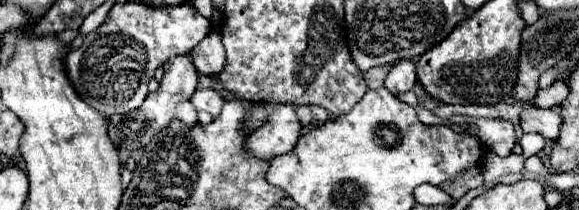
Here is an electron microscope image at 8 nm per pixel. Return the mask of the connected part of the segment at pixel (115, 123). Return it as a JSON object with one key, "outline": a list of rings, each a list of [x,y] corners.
{"outline":[[[181,54],[181,56],[173,56],[173,60],[167,60],[163,64],[165,68],[165,76],[163,76],[163,82],[159,86],[159,90],[155,94],[149,94],[147,100],[143,102],[141,108],[129,112],[129,114],[117,114],[117,116],[111,116],[109,118],[109,138],[119,146],[121,150],[121,158],[123,162],[129,158],[129,154],[133,150],[139,150],[143,146],[147,146],[151,142],[151,138],[167,128],[167,124],[173,120],[175,116],[175,106],[181,104],[181,102],[187,102],[193,92],[197,90],[197,82],[199,82],[199,72],[193,64],[193,58],[191,54]]]}

